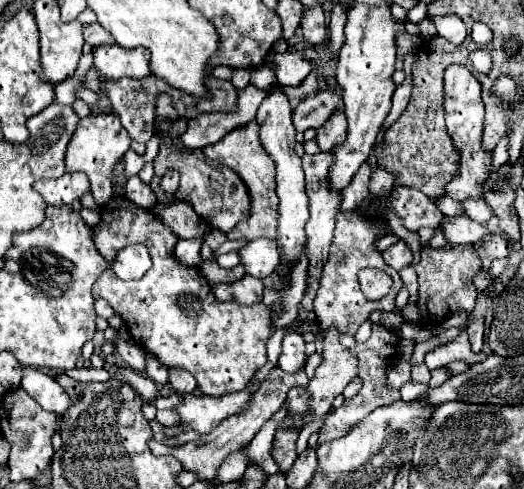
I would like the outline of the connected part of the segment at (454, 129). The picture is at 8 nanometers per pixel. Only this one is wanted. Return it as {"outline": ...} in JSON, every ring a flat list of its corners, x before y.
{"outline":[[453,64,445,70,445,88,447,88,447,100,445,100,445,122,447,132,453,140,455,150,459,152,459,170,451,178,451,182,445,184,445,194,453,200,469,200,469,198,481,198,479,186,485,182,489,174,489,166,493,160,493,152,483,148,483,124,481,124,481,84,461,64]]}

